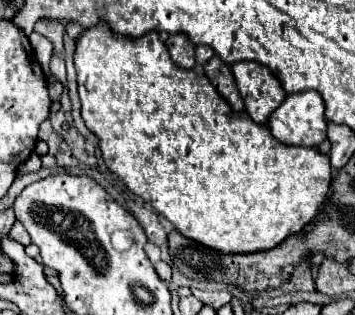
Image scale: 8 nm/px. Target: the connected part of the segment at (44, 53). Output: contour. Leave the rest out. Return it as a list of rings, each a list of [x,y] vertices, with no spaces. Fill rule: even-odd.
[[[31,33],[29,41],[33,45],[33,51],[35,51],[35,57],[37,57],[41,69],[47,75],[49,73],[49,63],[51,63],[51,57],[53,57],[53,43],[49,43],[49,39],[45,39],[39,33]]]

